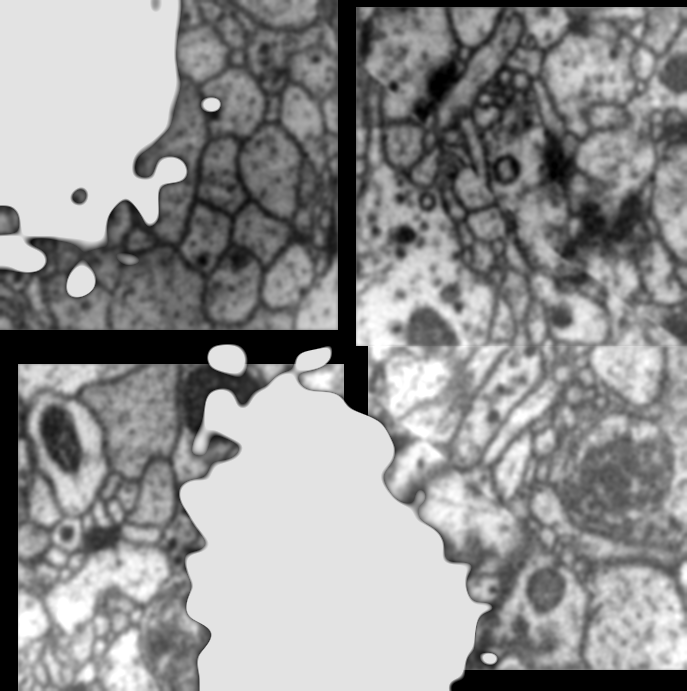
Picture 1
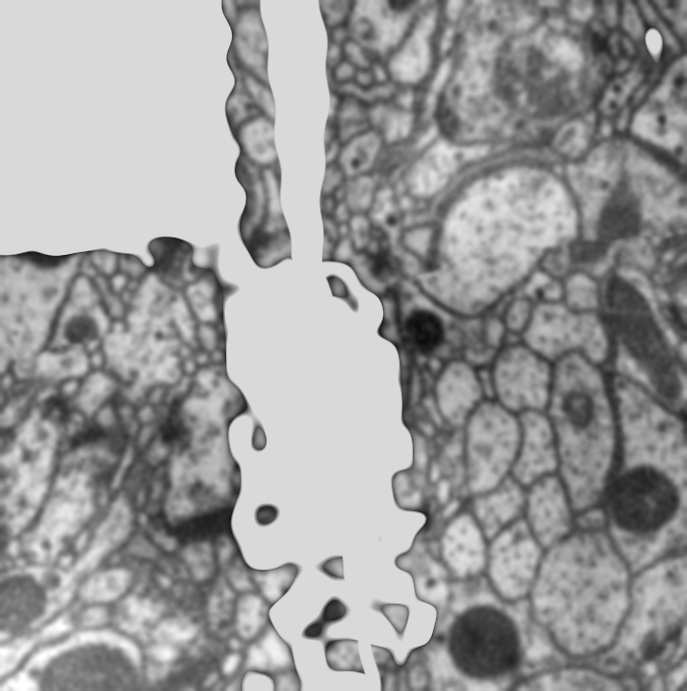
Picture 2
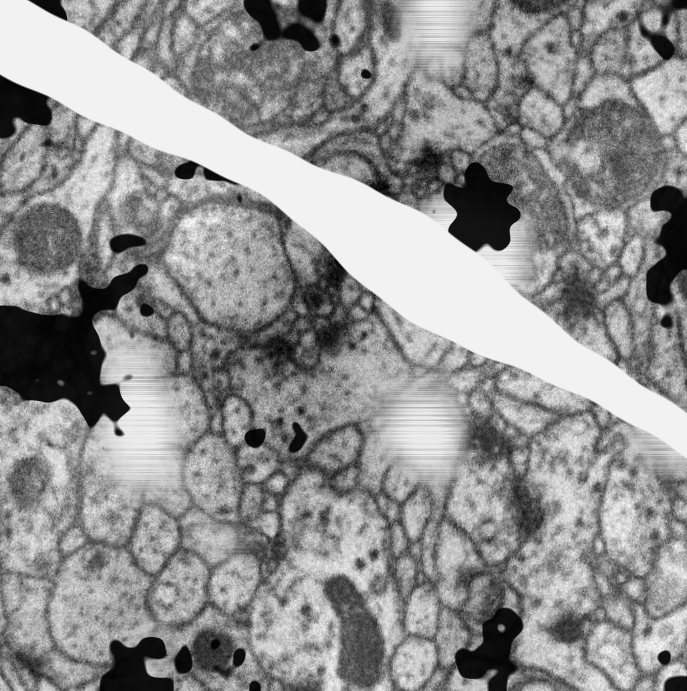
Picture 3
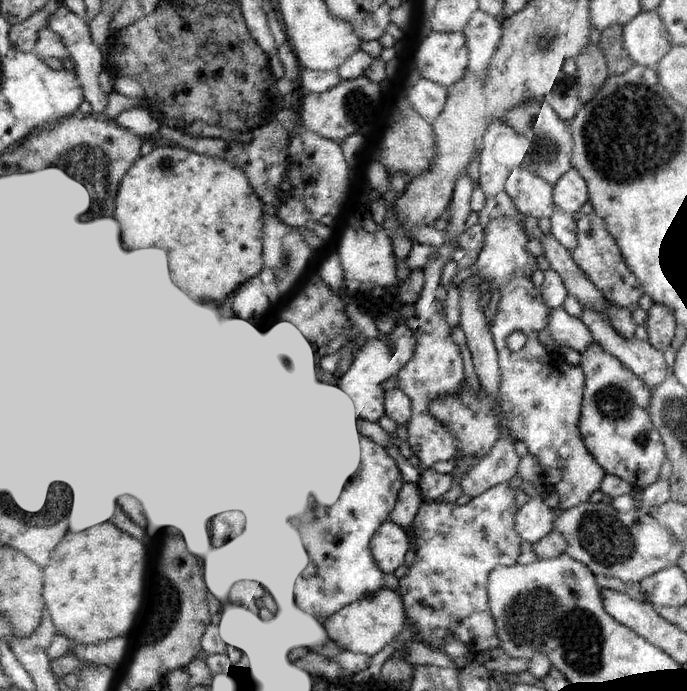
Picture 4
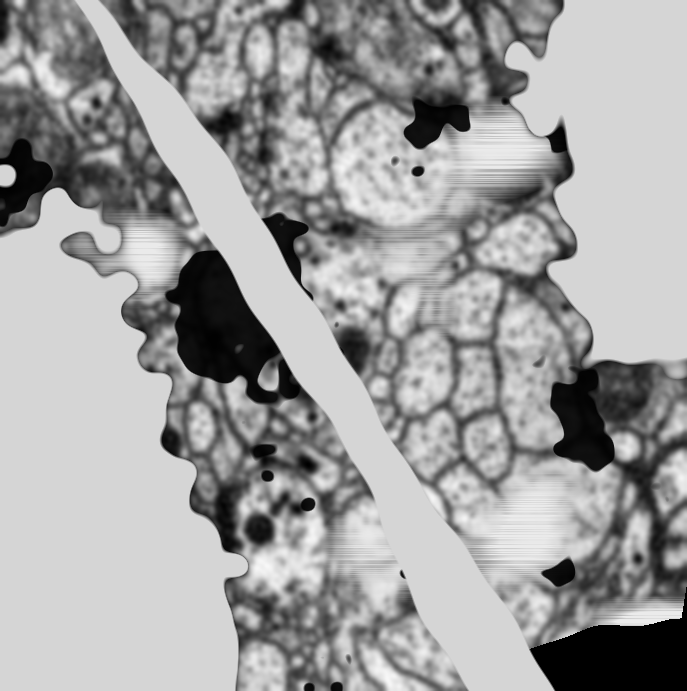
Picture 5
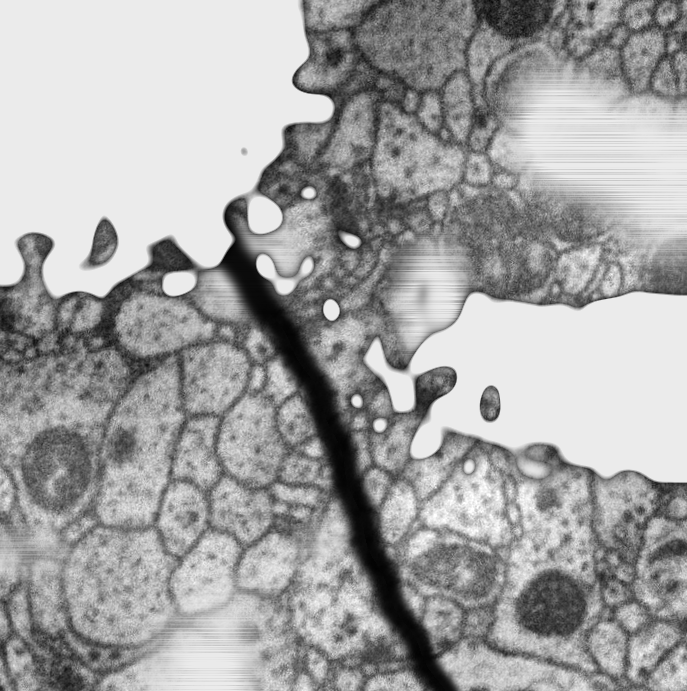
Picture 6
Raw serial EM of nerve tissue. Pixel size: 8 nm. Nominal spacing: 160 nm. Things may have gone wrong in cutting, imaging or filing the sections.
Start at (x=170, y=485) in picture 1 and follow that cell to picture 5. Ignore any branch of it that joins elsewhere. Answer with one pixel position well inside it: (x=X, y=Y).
(x=158, y=38)

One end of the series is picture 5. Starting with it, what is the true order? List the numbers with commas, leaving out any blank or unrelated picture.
5, 6, 3, 1, 2, 4

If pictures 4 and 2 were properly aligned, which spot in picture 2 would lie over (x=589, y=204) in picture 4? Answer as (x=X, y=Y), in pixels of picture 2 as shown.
(x=87, y=268)

